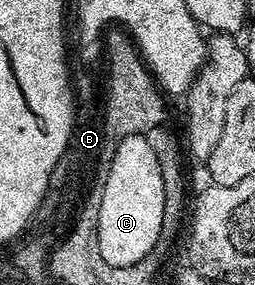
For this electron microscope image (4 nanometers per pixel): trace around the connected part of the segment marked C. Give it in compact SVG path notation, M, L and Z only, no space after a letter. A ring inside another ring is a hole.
M145 135L128 136L119 142L110 169L107 170L106 181L101 185L100 191L102 193L101 239L105 261L118 267L120 262L129 263L130 260L137 258L143 260L151 250L159 247L163 239L164 178L160 178L160 162L156 162L156 154L152 154L152 146L148 146Z

